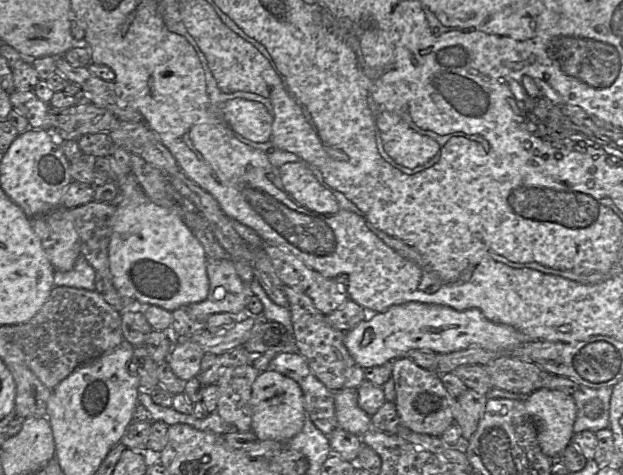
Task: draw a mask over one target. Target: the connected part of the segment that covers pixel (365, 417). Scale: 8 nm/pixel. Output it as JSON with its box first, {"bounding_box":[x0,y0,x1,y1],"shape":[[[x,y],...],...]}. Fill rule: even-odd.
{"bounding_box":[333,388,372,437],"shape":[[[357,388],[333,393],[335,415],[340,428],[358,437],[372,428],[371,416],[358,406]]]}

